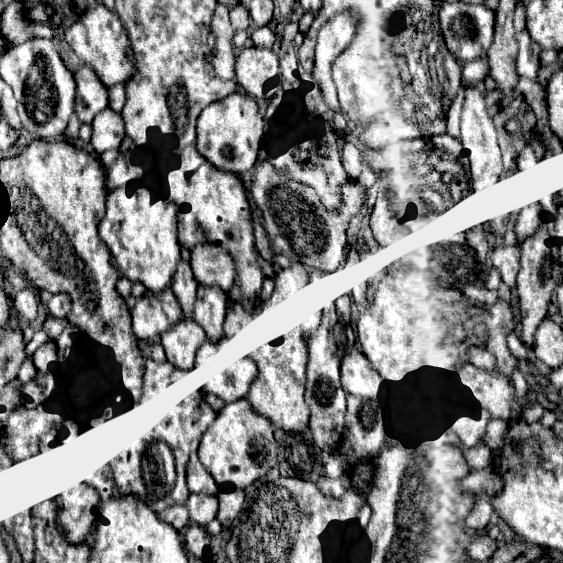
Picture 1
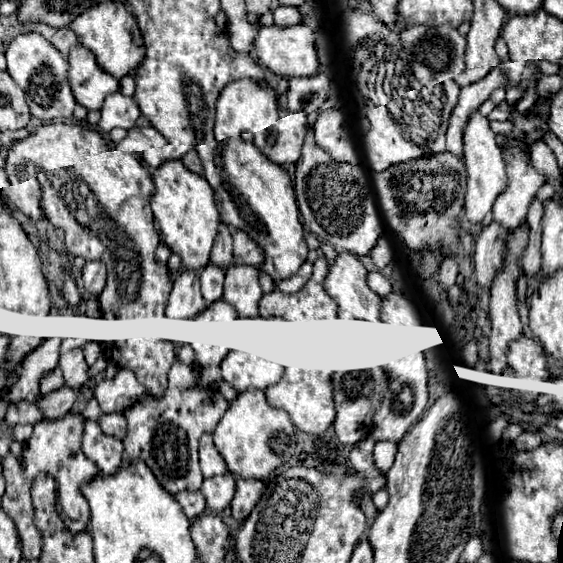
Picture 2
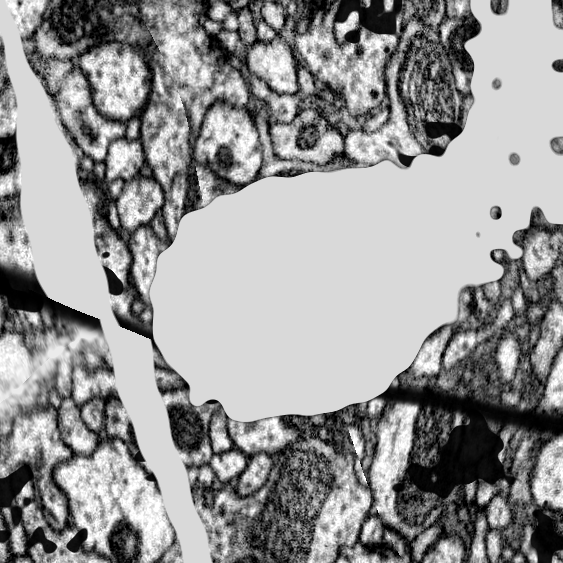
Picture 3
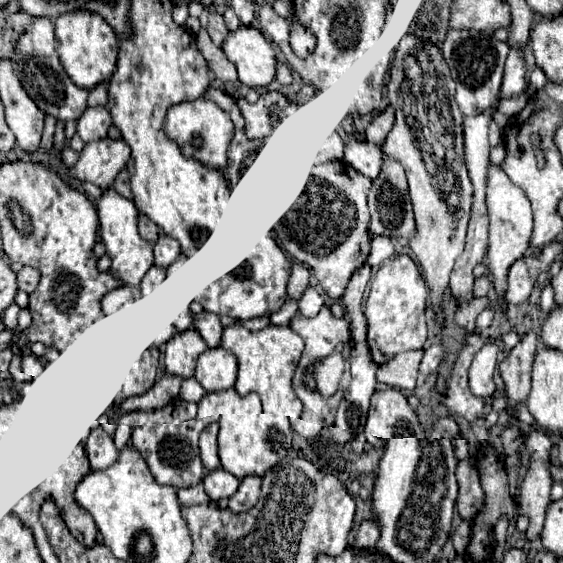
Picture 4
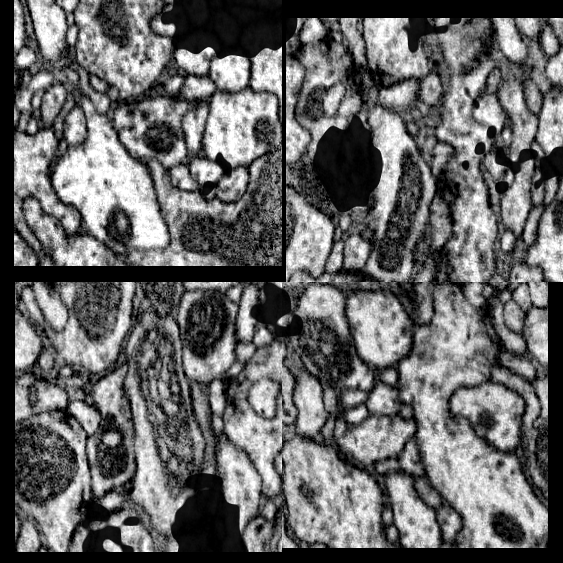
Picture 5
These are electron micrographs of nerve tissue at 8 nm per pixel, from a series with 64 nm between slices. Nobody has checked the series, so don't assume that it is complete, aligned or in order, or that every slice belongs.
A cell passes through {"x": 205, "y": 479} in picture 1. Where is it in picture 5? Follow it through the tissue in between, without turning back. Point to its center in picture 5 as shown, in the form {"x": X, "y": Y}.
{"x": 193, "y": 122}

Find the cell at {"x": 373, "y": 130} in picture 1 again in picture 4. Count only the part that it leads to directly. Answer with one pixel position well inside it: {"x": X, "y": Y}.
{"x": 377, "y": 132}

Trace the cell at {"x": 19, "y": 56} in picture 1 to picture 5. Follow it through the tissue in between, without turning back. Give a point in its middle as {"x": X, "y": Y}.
{"x": 312, "y": 416}

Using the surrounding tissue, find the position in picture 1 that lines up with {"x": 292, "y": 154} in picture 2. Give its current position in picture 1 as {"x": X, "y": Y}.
{"x": 246, "y": 163}

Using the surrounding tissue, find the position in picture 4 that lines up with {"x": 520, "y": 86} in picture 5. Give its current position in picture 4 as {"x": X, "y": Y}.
{"x": 512, "y": 355}

